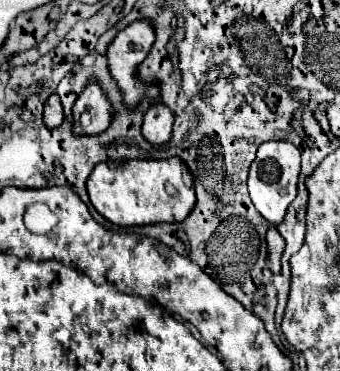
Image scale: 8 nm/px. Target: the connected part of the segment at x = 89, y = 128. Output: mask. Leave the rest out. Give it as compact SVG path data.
M91 83L73 105L73 133L75 135L101 135L109 123L109 101L101 87Z

